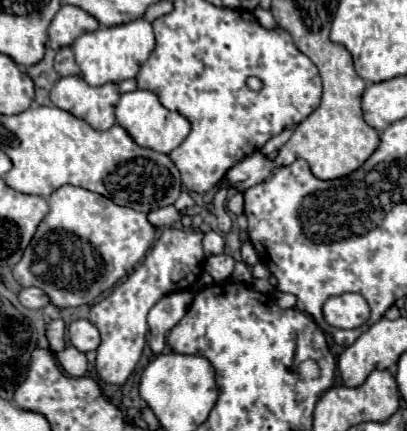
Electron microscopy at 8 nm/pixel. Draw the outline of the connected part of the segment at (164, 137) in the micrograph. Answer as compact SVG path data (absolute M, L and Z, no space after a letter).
M136 89L120 95L120 101L116 105L116 121L128 131L128 135L136 141L136 145L148 147L166 155L172 149L176 149L190 133L190 123L186 117L182 117L180 113L168 111L154 93L144 89Z

